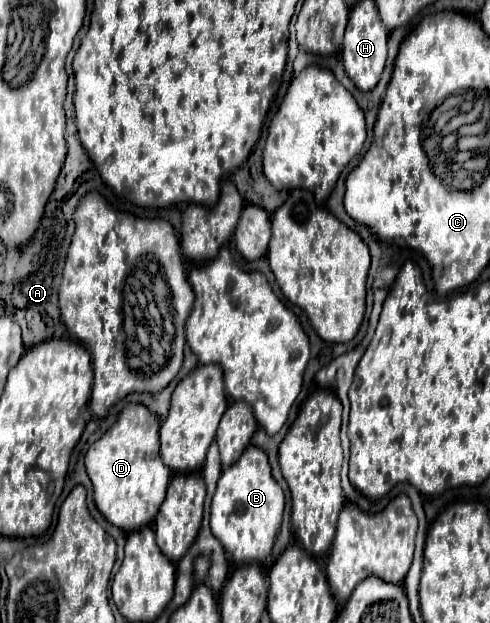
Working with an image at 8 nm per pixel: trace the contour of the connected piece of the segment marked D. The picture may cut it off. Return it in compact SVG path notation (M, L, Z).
M128 404L118 422L86 454L86 470L94 486L96 506L110 524L124 532L152 524L166 496L172 472L160 458L158 428L160 420L156 414L140 404Z

